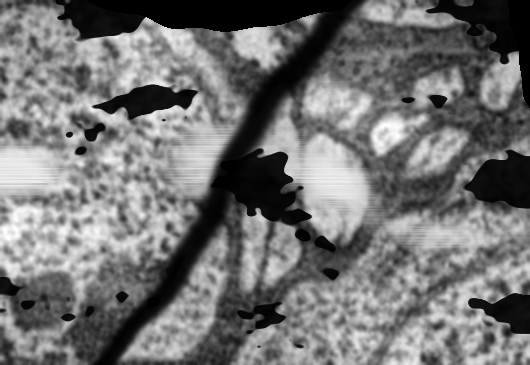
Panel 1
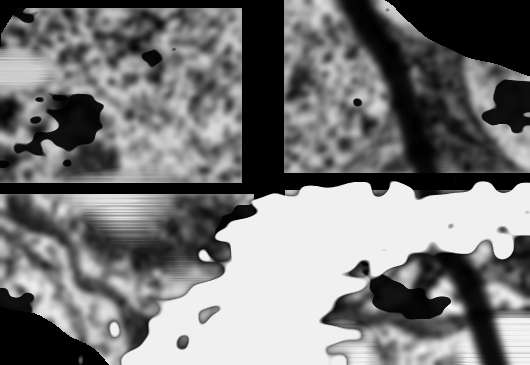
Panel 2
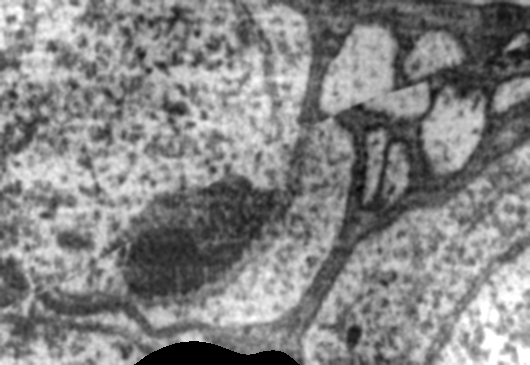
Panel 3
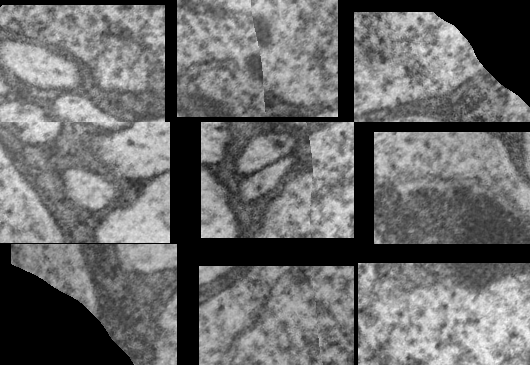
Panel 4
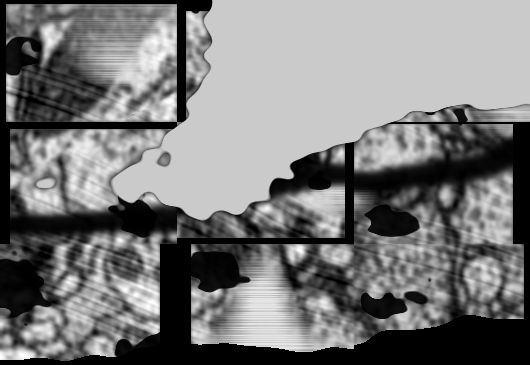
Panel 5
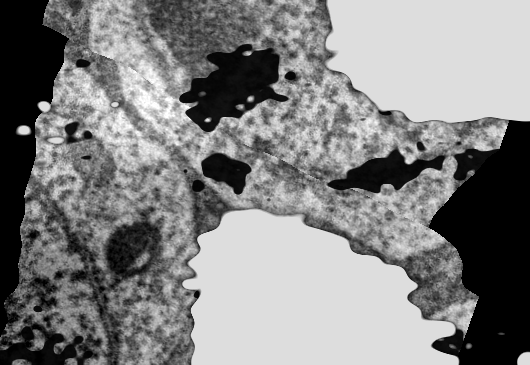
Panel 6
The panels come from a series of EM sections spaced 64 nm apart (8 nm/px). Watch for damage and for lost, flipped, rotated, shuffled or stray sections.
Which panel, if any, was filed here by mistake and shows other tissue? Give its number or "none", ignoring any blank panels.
5

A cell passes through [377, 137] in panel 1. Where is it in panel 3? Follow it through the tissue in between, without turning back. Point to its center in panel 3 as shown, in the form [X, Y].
[517, 90]

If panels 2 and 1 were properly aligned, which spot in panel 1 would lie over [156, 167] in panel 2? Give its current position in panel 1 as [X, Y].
[105, 265]

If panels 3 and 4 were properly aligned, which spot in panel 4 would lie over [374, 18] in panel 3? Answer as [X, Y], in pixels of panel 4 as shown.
[132, 256]

